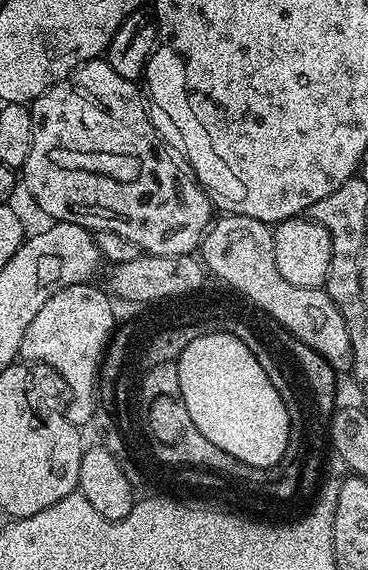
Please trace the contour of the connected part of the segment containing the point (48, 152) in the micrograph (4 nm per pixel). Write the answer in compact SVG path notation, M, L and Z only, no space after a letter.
M102 57L77 67L68 78L61 80L55 86L50 86L29 106L33 120L33 148L29 148L29 160L21 168L21 178L23 174L32 200L48 214L48 219L57 222L72 222L78 226L85 226L92 232L97 230L118 232L120 236L125 236L125 240L133 240L133 244L137 244L137 248L143 254L156 254L157 256L191 254L194 246L196 249L202 243L207 227L213 221L213 213L211 214L213 203L207 191L203 189L203 185L191 173L191 165L187 163L186 157L174 145L171 147L169 143L163 142L162 136L155 131L155 126L151 123L150 116L147 115L148 103L141 90L141 95L139 95L138 89L140 90L140 87L136 83L125 80L125 76L117 76L117 72L113 72L113 68Z

